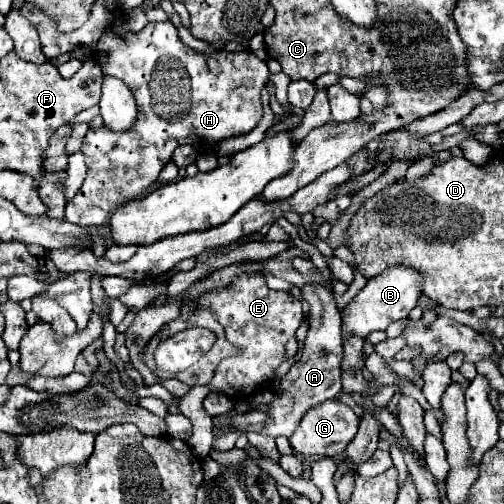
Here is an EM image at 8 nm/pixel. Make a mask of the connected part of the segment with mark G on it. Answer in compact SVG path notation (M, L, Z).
M335 398L309 410L303 416L301 424L297 426L295 434L289 438L289 444L297 454L303 454L303 456L337 456L353 440L353 436L357 434L357 428L359 428L357 414L347 404Z

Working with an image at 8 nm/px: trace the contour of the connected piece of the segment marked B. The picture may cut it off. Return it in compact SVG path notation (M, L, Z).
M391 266L383 274L371 278L365 284L365 288L341 310L343 336L355 334L359 338L367 338L371 332L385 330L391 322L407 318L409 312L415 308L417 298L421 296L421 282L423 282L423 274L407 266Z

